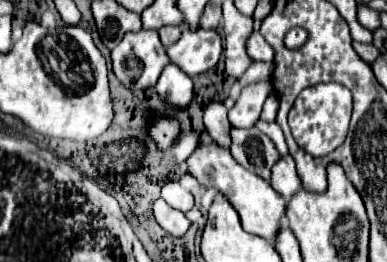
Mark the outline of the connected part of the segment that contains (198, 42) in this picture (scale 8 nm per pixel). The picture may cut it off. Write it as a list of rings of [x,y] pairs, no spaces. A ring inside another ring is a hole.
[[[182,27],[182,37],[166,49],[170,63],[178,65],[188,77],[200,75],[212,69],[222,53],[222,41],[216,31],[196,29],[190,31]]]

